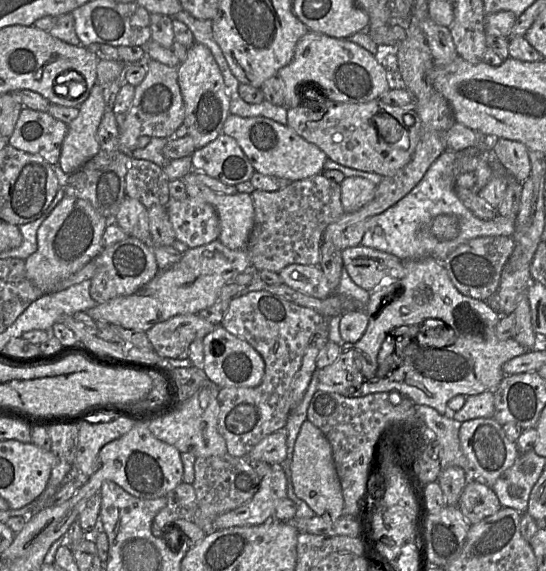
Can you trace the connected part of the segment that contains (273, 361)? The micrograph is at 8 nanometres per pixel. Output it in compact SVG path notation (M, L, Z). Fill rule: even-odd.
M266 290L252 291L230 299L228 311L220 325L259 352L265 363L265 372L258 386L222 387L218 390L218 431L226 442L229 455L246 456L263 438L286 426L292 411L293 378L323 320L324 316L315 310Z

